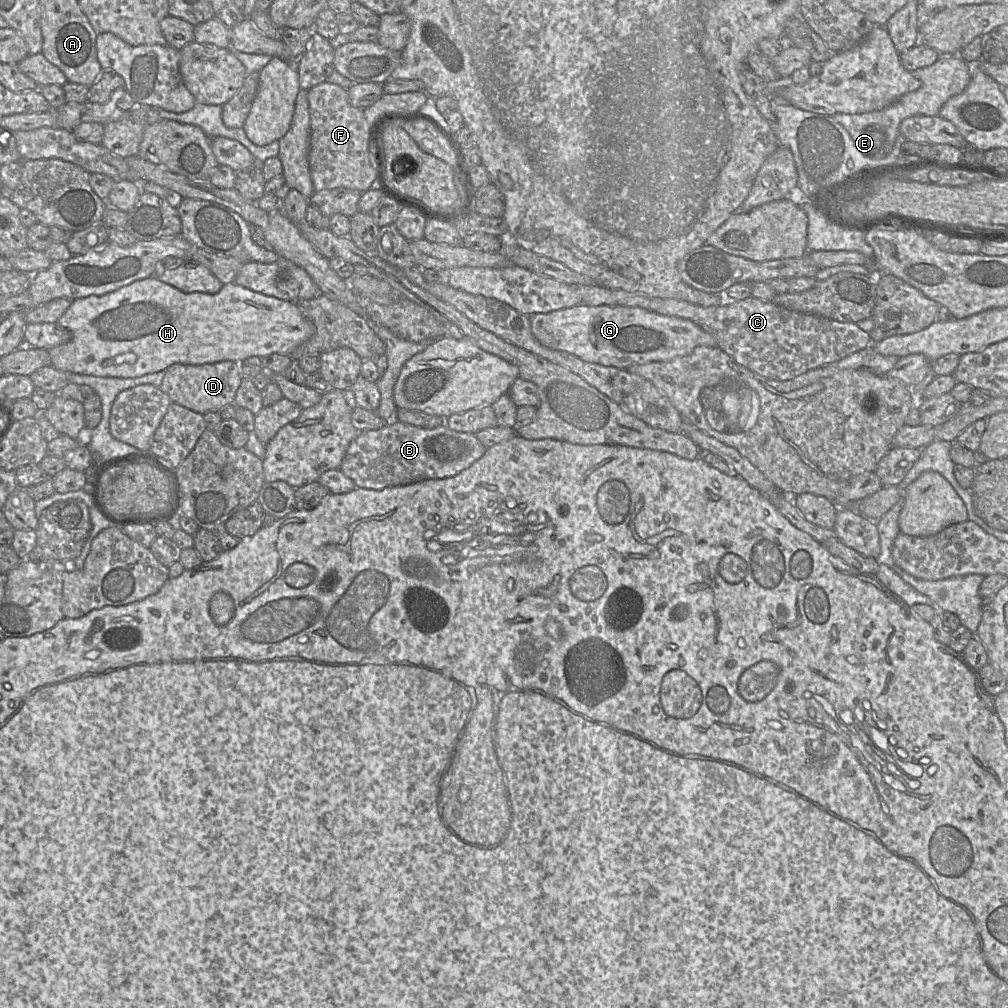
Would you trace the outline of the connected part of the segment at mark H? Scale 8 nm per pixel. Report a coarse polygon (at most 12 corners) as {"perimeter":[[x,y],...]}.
{"perimeter":[[156,277],[76,299],[48,350],[66,373],[289,355],[295,303]]}

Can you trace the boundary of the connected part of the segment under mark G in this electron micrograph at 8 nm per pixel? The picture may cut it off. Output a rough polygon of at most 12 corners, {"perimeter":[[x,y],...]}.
{"perimeter":[[639,307],[529,316],[546,348],[624,368],[666,362],[715,338]]}

